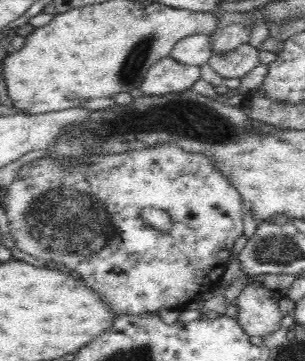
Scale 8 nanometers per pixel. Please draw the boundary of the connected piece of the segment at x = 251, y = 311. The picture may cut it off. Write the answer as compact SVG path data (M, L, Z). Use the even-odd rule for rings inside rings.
M261 284L246 286L234 304L238 307L238 323L250 336L266 336L279 329L284 318L280 312L280 300L286 296L278 290Z

